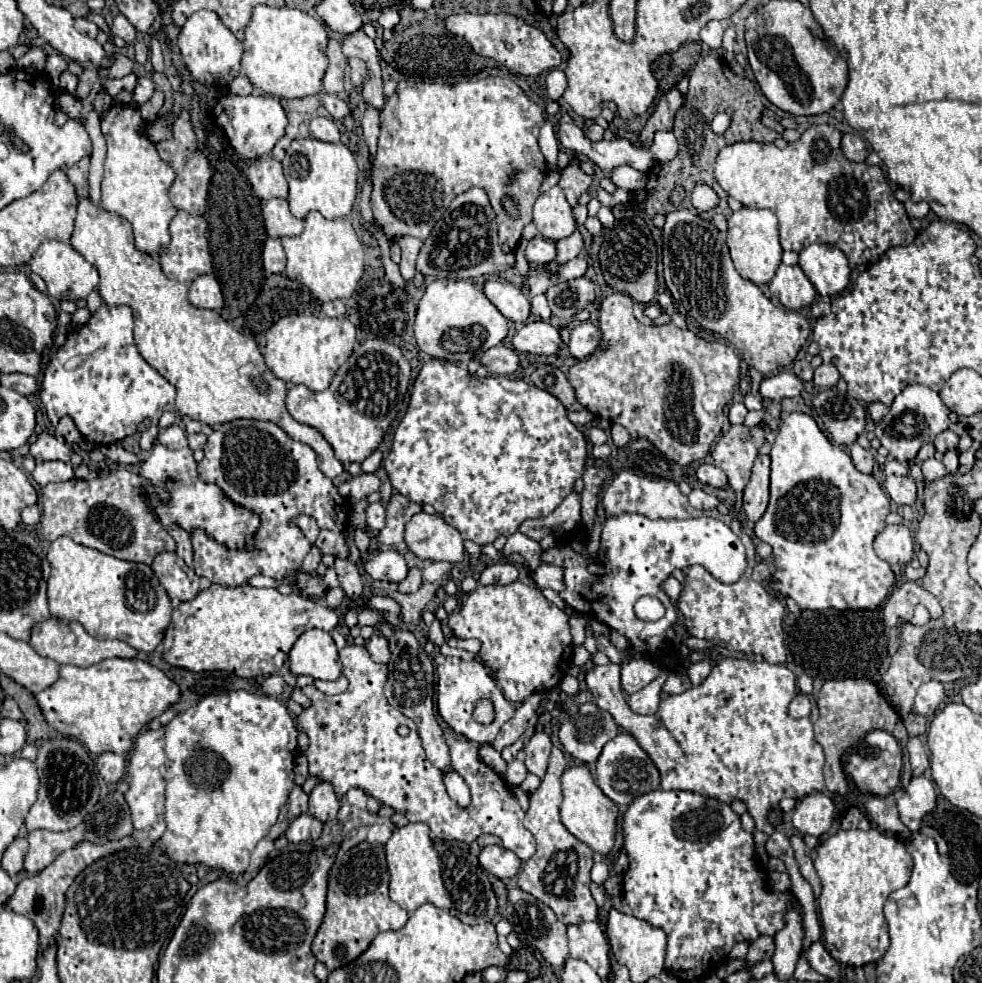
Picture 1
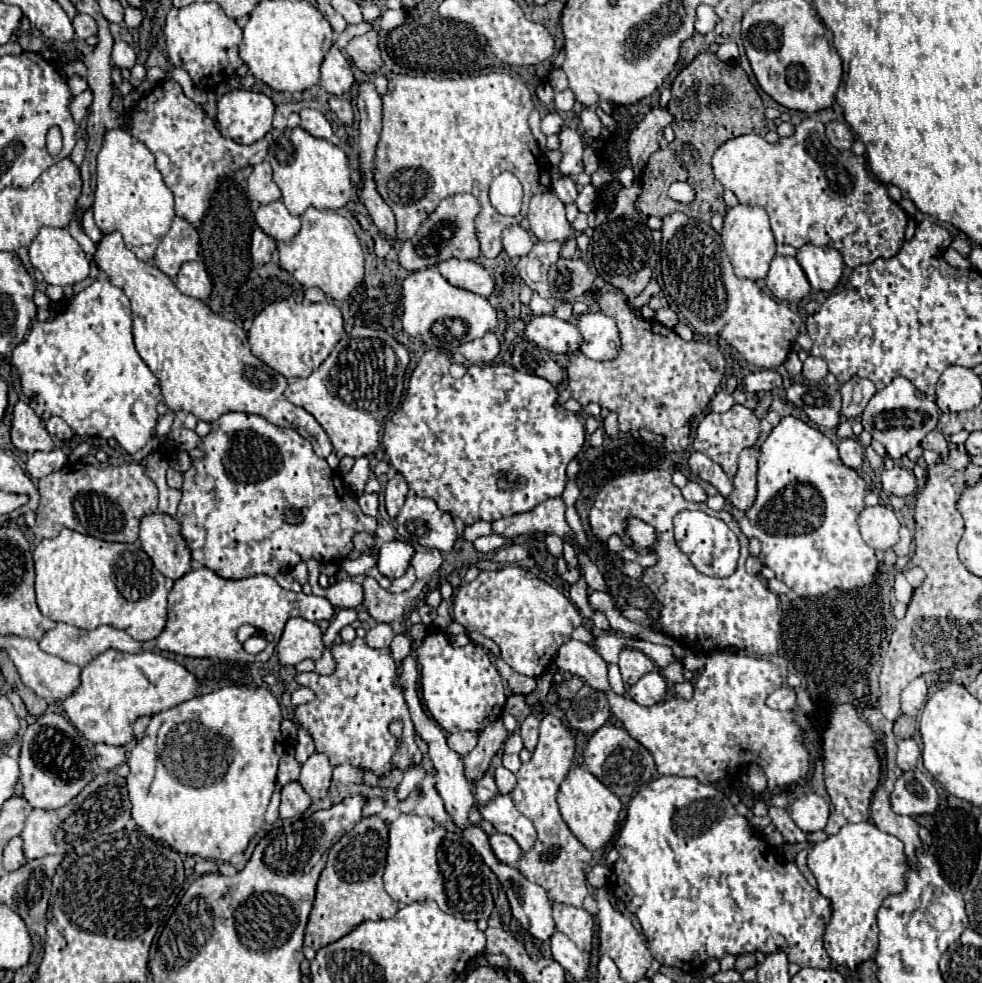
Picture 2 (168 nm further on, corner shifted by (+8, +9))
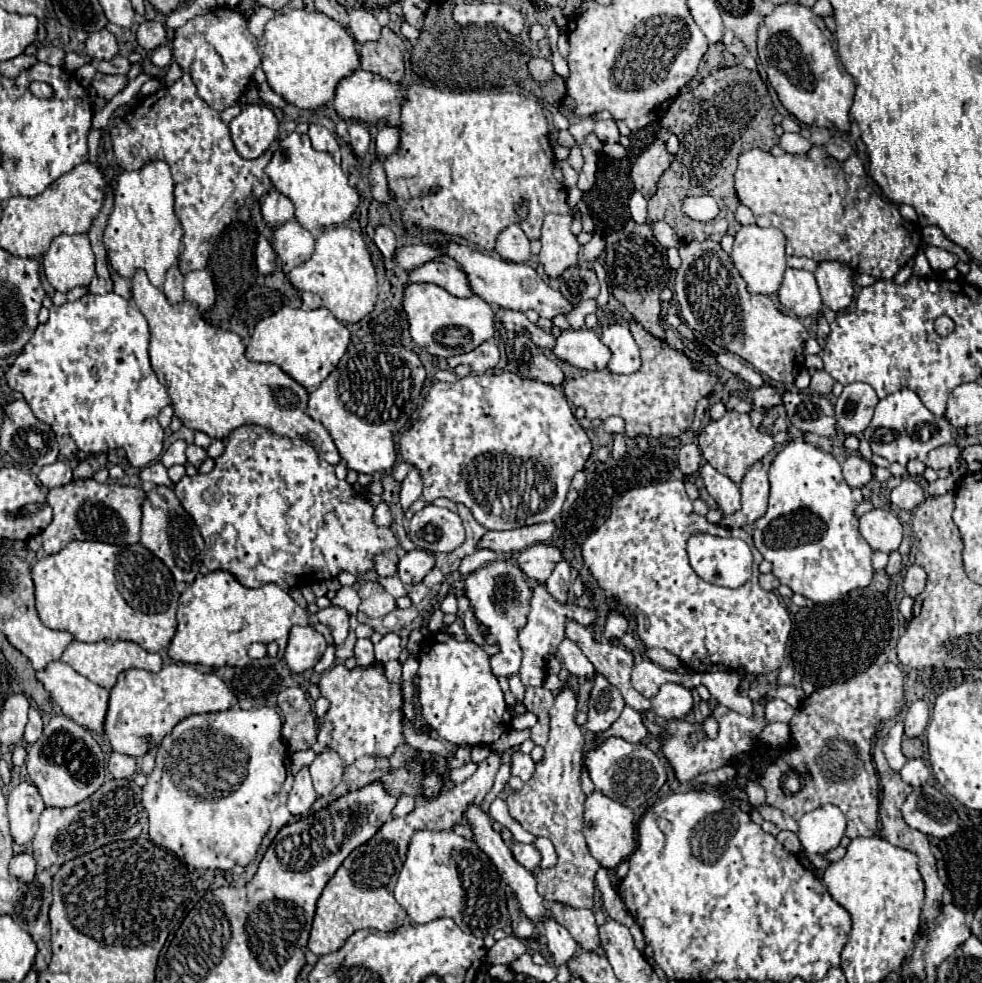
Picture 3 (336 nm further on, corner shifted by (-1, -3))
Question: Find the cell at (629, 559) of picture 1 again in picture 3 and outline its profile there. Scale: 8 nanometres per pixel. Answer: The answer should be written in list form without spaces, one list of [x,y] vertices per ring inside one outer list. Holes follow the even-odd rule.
[[[695,532],[687,540],[687,554],[689,554],[691,568],[697,572],[699,578],[703,578],[709,584],[739,588],[751,578],[751,564],[753,564],[751,550],[739,538],[719,538],[707,532]]]

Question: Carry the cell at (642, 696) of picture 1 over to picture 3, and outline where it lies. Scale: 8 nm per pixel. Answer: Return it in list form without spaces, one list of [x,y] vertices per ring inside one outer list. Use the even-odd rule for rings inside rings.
[[[663,684],[651,698],[651,712],[665,720],[683,718],[693,708],[693,696],[681,684]]]

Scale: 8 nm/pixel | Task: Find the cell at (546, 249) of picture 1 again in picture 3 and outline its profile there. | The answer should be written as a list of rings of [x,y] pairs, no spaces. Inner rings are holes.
[[[513,224],[501,232],[501,238],[497,238],[495,252],[511,262],[529,262],[531,250],[529,250],[529,238],[521,230],[519,224]]]

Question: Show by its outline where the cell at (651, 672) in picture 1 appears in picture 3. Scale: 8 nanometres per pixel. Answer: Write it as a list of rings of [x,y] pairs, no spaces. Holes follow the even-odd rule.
[[[641,660],[641,662],[637,662],[633,666],[631,684],[645,698],[653,698],[657,694],[659,686],[661,684],[667,684],[667,682],[677,682],[677,684],[683,684],[687,688],[695,688],[695,686],[707,682],[707,680],[703,680],[703,674],[687,674],[687,676],[681,676],[677,672],[671,672],[671,670],[661,668],[659,664],[655,664],[651,660]]]

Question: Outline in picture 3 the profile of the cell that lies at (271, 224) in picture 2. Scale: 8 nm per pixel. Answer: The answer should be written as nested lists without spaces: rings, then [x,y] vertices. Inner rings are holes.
[[[289,220],[273,228],[273,248],[287,274],[301,262],[307,262],[313,254],[313,236],[297,220]]]

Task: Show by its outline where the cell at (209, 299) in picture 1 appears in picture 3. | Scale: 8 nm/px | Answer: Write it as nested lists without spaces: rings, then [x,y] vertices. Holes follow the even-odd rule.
[[[207,270],[185,274],[185,300],[197,304],[199,310],[209,310],[215,304],[215,286]]]

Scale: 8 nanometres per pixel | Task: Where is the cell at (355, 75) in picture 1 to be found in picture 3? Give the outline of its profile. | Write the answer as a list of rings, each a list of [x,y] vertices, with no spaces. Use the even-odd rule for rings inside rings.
[[[383,28],[381,38],[375,42],[365,42],[359,46],[361,68],[373,74],[379,74],[387,82],[399,82],[405,72],[403,64],[405,42],[393,30]]]

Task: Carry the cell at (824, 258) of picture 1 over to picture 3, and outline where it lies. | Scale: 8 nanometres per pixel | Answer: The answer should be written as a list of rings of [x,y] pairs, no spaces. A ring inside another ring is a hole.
[[[819,262],[815,270],[823,304],[833,312],[845,310],[853,300],[853,272],[841,262]]]

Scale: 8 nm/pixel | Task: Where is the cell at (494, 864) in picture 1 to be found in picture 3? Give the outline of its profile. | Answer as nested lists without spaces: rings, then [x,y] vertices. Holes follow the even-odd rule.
[[[515,842],[513,848],[511,848],[511,852],[513,852],[515,860],[517,860],[521,866],[525,866],[527,870],[533,872],[533,870],[539,868],[541,856],[537,854],[537,850],[535,850],[533,844],[521,844],[521,842]]]

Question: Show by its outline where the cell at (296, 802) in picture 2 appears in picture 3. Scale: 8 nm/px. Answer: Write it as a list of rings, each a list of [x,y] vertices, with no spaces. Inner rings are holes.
[[[303,768],[295,776],[295,784],[293,784],[293,790],[289,792],[287,808],[293,816],[307,816],[311,812],[315,800],[317,800],[317,792],[313,790],[309,768]]]

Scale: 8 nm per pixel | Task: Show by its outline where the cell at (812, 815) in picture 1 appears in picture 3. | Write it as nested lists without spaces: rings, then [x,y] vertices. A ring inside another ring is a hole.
[[[825,804],[807,812],[799,820],[799,840],[807,852],[825,854],[831,848],[837,848],[845,834],[845,816],[833,806]]]

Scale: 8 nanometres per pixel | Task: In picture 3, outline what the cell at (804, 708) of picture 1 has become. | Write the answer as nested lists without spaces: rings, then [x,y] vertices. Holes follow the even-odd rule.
[[[779,698],[771,700],[765,706],[765,718],[769,722],[785,722],[785,724],[789,724],[793,716],[795,716],[795,708],[791,708],[787,702],[783,702]]]

